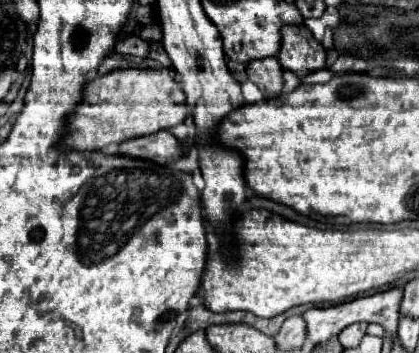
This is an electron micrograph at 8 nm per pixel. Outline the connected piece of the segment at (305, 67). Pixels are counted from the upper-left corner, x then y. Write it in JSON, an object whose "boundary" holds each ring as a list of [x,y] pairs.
{"boundary":[[[283,25],[279,63],[281,63],[285,69],[291,69],[299,79],[303,79],[303,77],[309,75],[311,71],[325,67],[325,49],[323,49],[323,45],[313,37],[313,33],[311,33],[305,25]]]}

